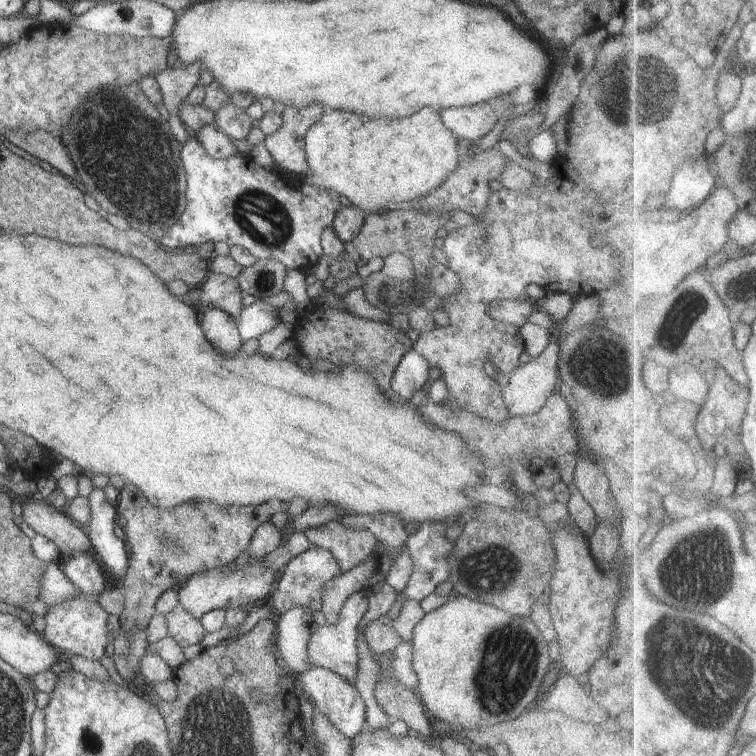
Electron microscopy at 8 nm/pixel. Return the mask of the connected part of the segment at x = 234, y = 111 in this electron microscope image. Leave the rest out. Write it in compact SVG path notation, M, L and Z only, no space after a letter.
M224 102L224 106L214 112L214 122L214 126L228 137L242 140L250 134L254 119L246 113L246 109Z

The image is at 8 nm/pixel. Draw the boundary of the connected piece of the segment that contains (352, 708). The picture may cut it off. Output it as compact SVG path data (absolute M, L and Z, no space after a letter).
M316 667L308 669L303 673L298 673L296 676L292 676L292 678L295 686L300 686L300 688L306 690L306 694L314 702L314 707L317 707L320 712L324 712L330 718L330 724L334 724L344 736L352 739L366 726L364 700L362 700L362 696L356 690L354 684L342 678L340 674L336 674L324 667Z

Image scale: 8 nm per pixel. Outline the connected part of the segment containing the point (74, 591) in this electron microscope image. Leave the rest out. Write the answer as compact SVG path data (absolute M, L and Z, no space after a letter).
M61 563L46 565L44 578L40 580L40 592L38 592L38 600L40 602L54 606L54 604L60 604L60 602L64 602L68 598L74 598L78 594L80 594L80 590L62 572Z

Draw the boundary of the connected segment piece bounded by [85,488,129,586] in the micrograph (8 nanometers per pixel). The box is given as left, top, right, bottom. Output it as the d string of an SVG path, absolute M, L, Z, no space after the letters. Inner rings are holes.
M94 488L88 500L91 519L85 531L110 582L120 586L121 573L129 565L129 556L125 542L114 533L118 523L117 504L108 502L104 488Z

